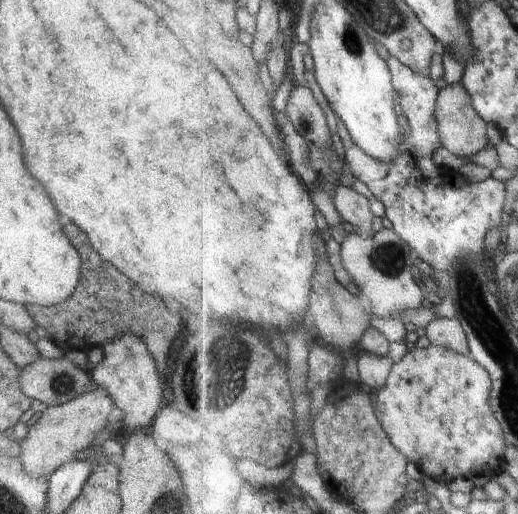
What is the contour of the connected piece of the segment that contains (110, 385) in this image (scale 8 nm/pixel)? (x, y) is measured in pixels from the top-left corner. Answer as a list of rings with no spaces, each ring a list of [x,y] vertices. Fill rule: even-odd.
[[[129,333],[118,336],[102,346],[104,359],[90,369],[90,377],[96,386],[102,386],[113,403],[124,412],[122,424],[128,430],[142,429],[150,431],[156,413],[164,406],[166,400],[166,382],[160,379],[157,366],[147,351],[146,345]]]

